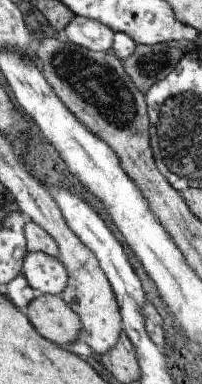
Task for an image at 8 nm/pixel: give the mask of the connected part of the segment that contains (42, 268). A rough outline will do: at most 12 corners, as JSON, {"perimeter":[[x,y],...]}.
{"perimeter":[[42,252],[25,255],[22,273],[42,295],[69,285],[65,265]]}

